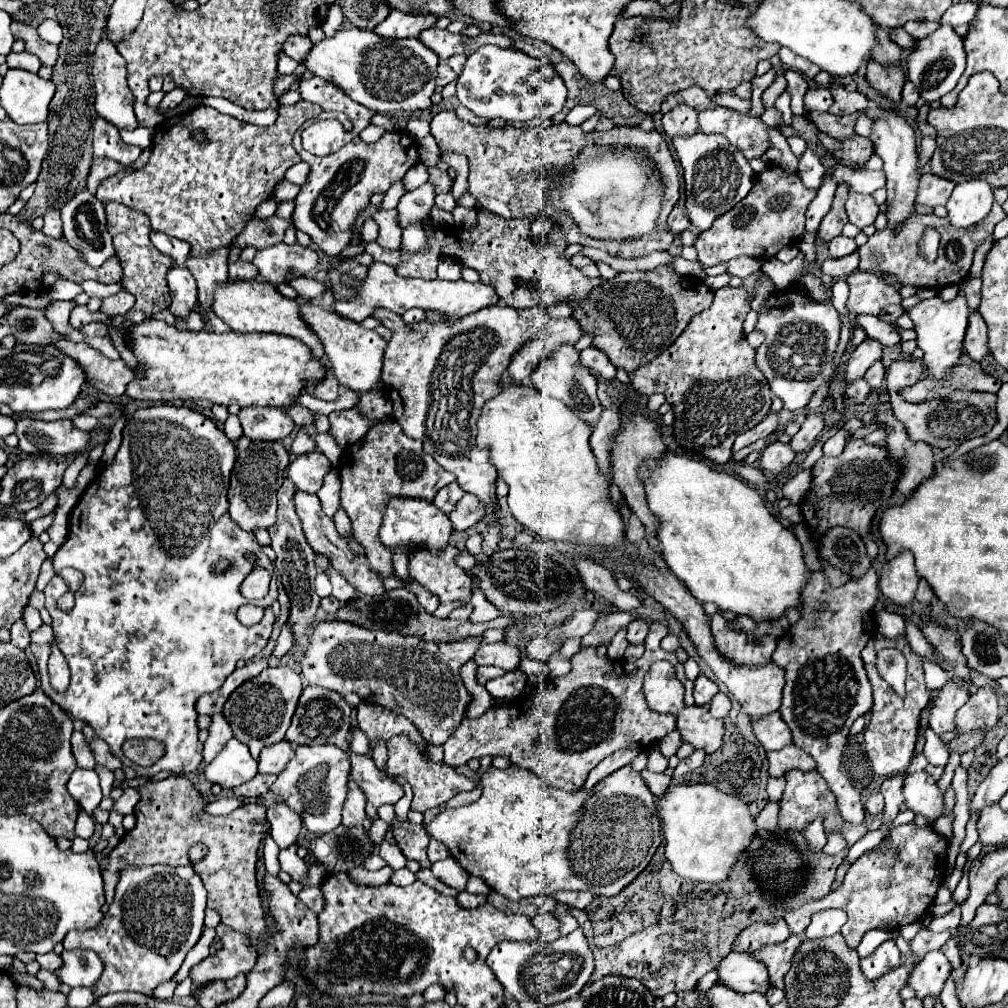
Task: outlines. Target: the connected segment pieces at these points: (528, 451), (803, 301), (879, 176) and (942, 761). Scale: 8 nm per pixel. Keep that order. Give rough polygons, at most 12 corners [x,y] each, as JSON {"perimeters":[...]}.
{"perimeters":[[[500,381],[476,445],[546,539],[624,545],[592,427]],[[796,287],[754,327],[756,365],[786,409],[834,377],[842,319]],[[836,165],[832,177],[856,193],[886,185],[884,171],[852,171]],[[932,729],[924,731],[924,753],[932,765],[946,767],[948,751]]]}

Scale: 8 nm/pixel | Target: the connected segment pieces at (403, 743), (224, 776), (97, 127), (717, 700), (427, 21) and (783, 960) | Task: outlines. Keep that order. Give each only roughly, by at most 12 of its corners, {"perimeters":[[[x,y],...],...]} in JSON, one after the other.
{"perimeters":[[[404,735],[388,743],[386,773],[412,785],[426,813],[478,781],[424,759]],[[230,739],[204,777],[234,789],[258,773],[248,747]],[[94,119],[94,157],[124,165],[138,159],[140,147],[126,145],[118,129]],[[720,693],[710,703],[712,717],[722,719],[730,711],[730,699]],[[420,13],[390,15],[374,29],[382,37],[418,37],[438,19]],[[800,935],[752,953],[768,967],[772,987],[784,989],[784,973]]]}

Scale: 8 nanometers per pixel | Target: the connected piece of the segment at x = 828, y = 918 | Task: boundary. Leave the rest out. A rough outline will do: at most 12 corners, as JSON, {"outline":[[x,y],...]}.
{"outline":[[826,909],[812,917],[806,939],[840,933],[842,909]]}

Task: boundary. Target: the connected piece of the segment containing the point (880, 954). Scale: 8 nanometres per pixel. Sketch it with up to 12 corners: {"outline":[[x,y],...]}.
{"outline":[[888,939],[862,959],[862,973],[878,979],[900,965],[900,951]]}

